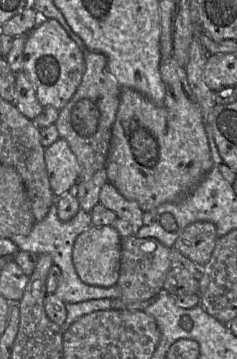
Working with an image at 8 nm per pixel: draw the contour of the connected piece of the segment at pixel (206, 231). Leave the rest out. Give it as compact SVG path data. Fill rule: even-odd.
M197 221L183 229L171 249L178 250L196 265L204 266L211 258L217 239L213 223Z

